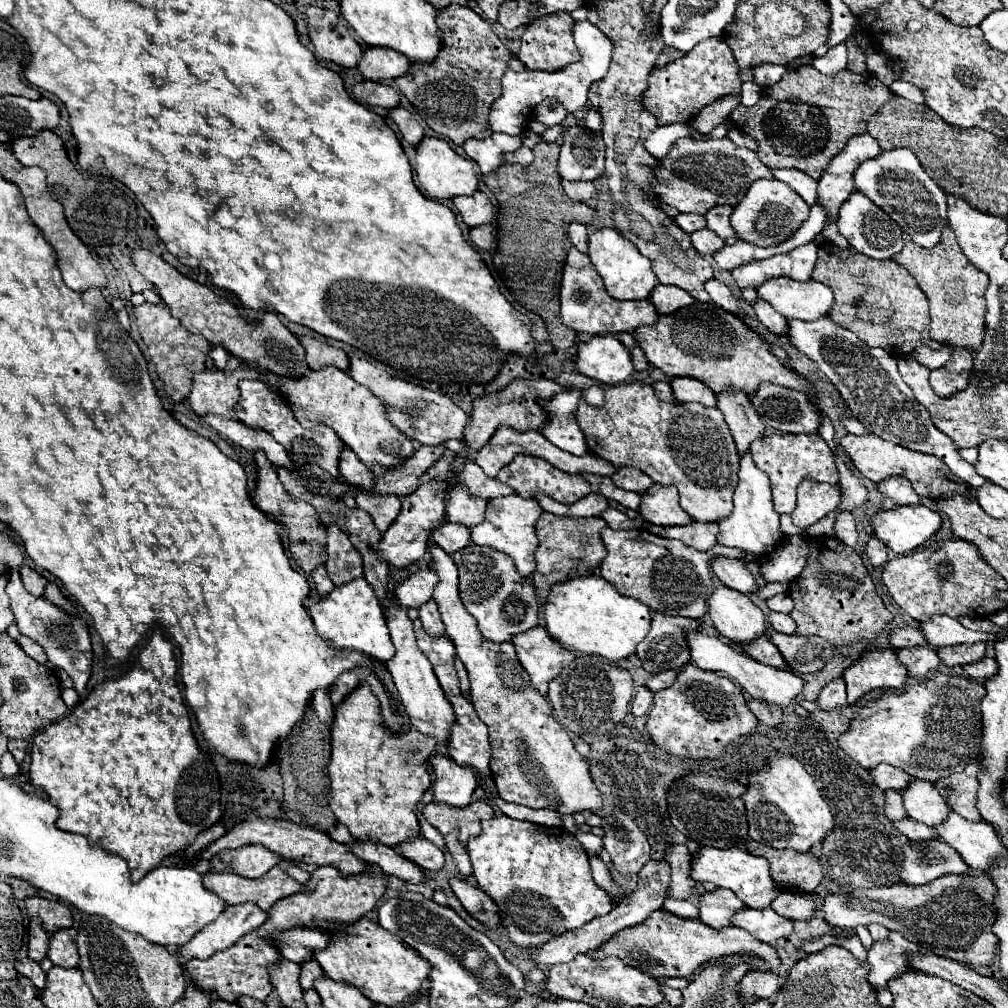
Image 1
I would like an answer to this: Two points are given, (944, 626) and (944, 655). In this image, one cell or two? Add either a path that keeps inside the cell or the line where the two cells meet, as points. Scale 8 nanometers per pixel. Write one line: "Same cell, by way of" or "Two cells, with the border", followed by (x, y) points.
Two cells, with the border (936, 649), (947, 646), (960, 645), (969, 645), (970, 647), (973, 647), (974, 645), (980, 643), (986, 643), (986, 645), (989, 647)

